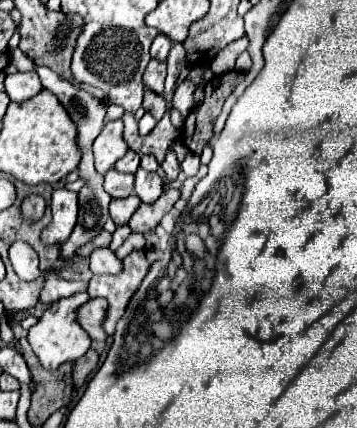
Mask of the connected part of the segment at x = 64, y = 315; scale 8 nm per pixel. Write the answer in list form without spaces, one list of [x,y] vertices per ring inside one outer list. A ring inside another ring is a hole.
[[[75,292],[67,298],[61,298],[57,302],[53,302],[45,312],[43,316],[39,318],[39,322],[29,330],[29,344],[33,348],[33,352],[37,354],[39,362],[43,368],[47,370],[57,370],[63,362],[71,362],[71,360],[79,360],[89,348],[91,348],[91,338],[89,334],[79,326],[77,322],[77,310],[87,302],[91,300],[91,296],[85,292]]]

